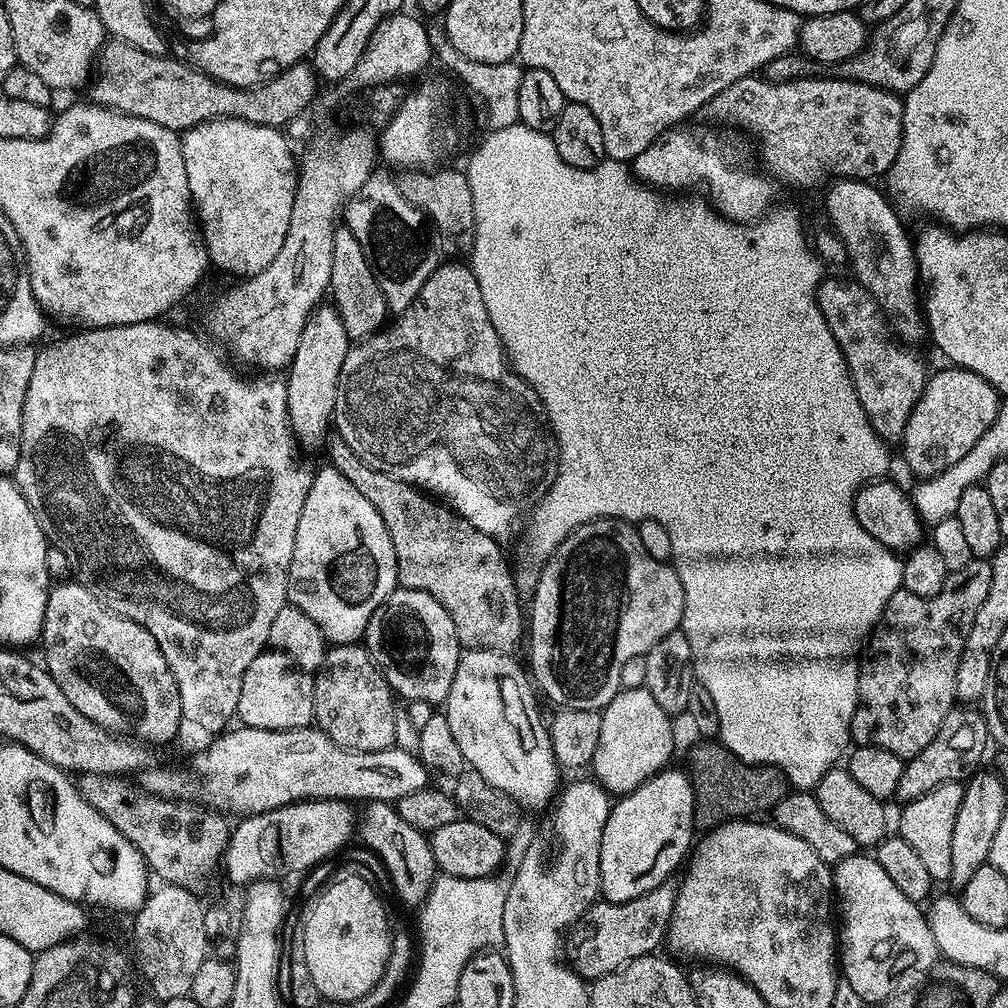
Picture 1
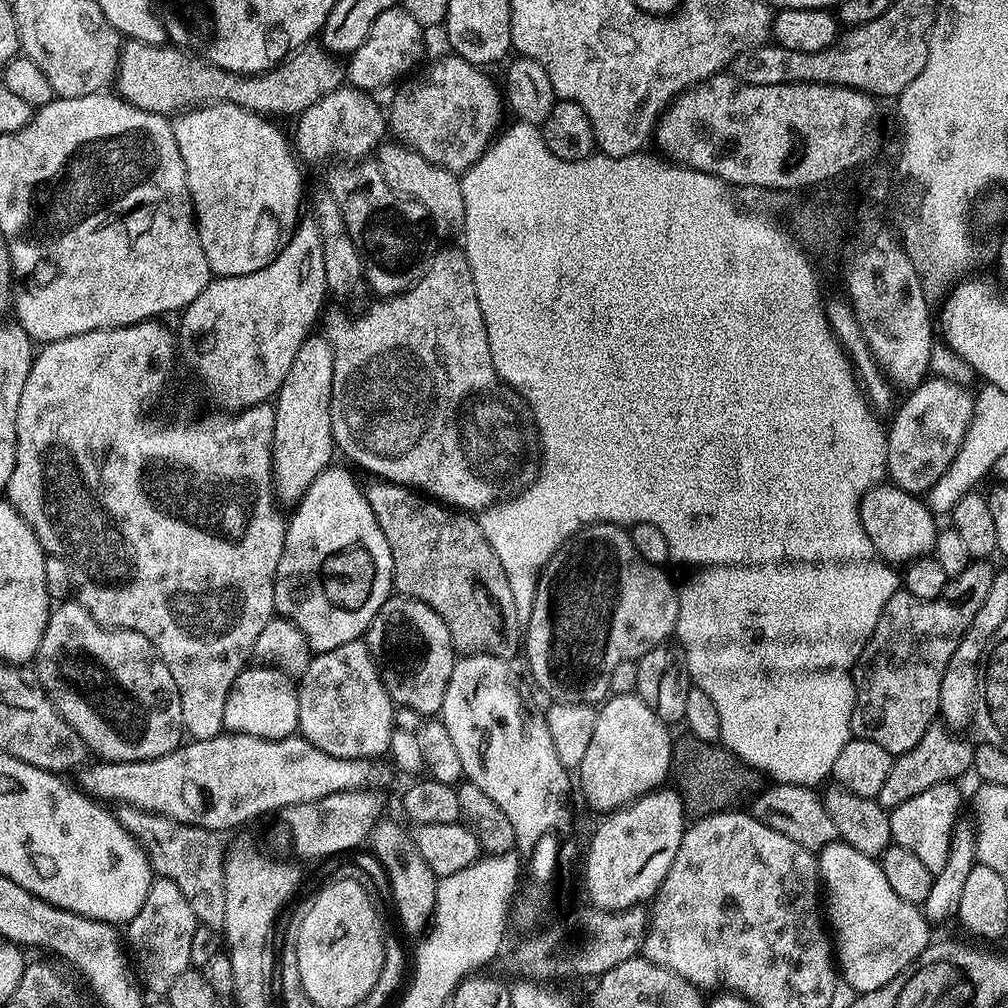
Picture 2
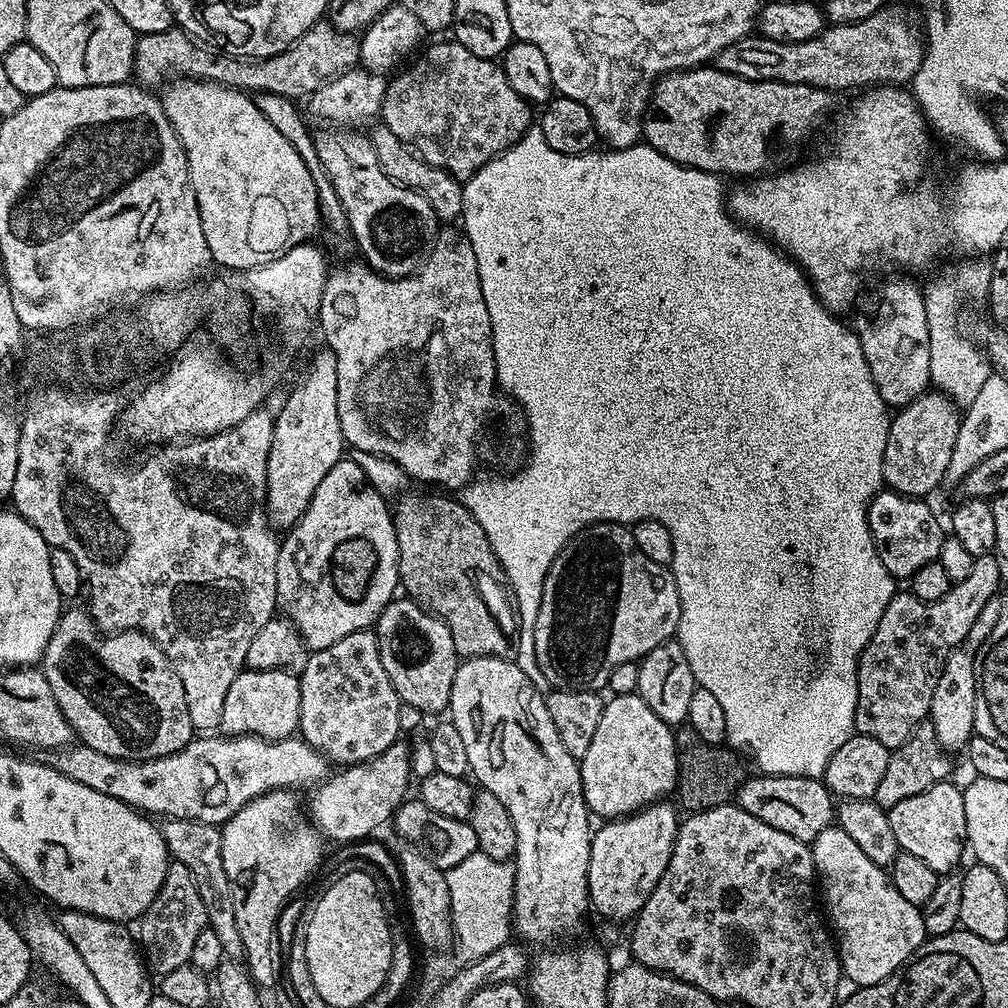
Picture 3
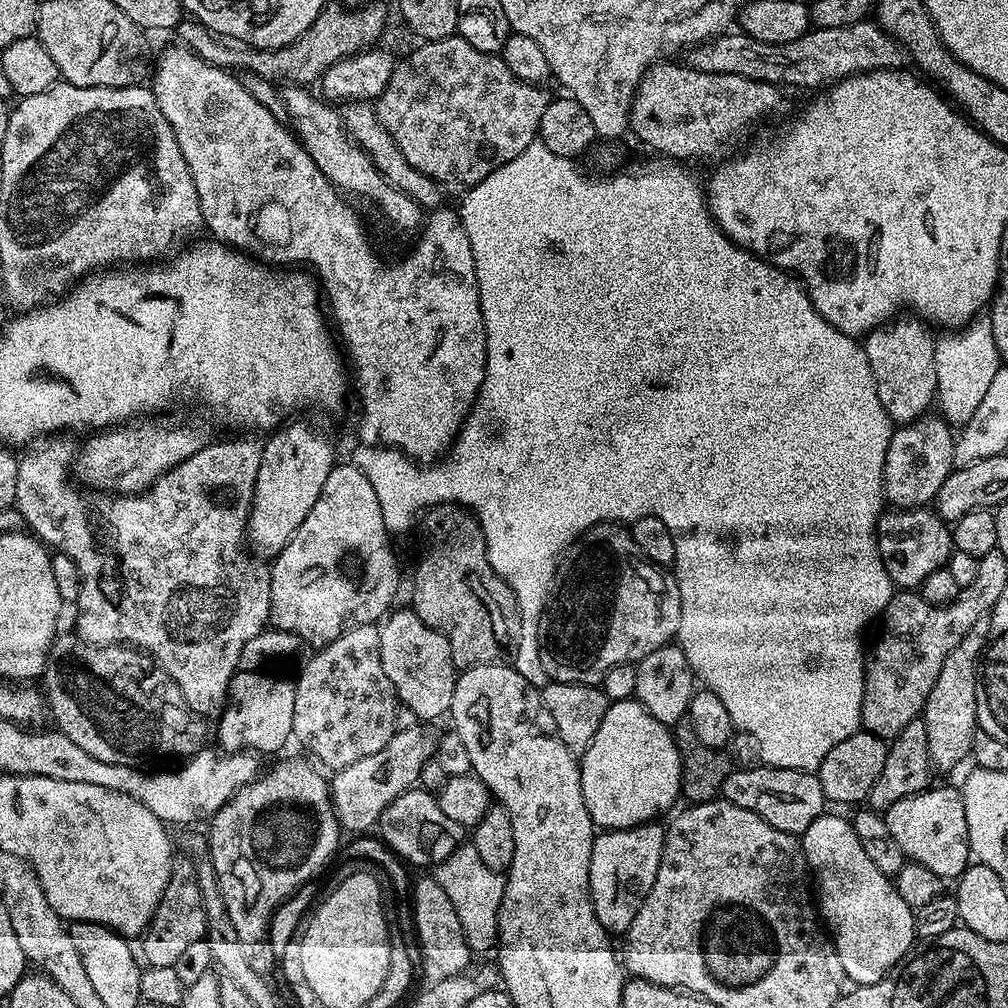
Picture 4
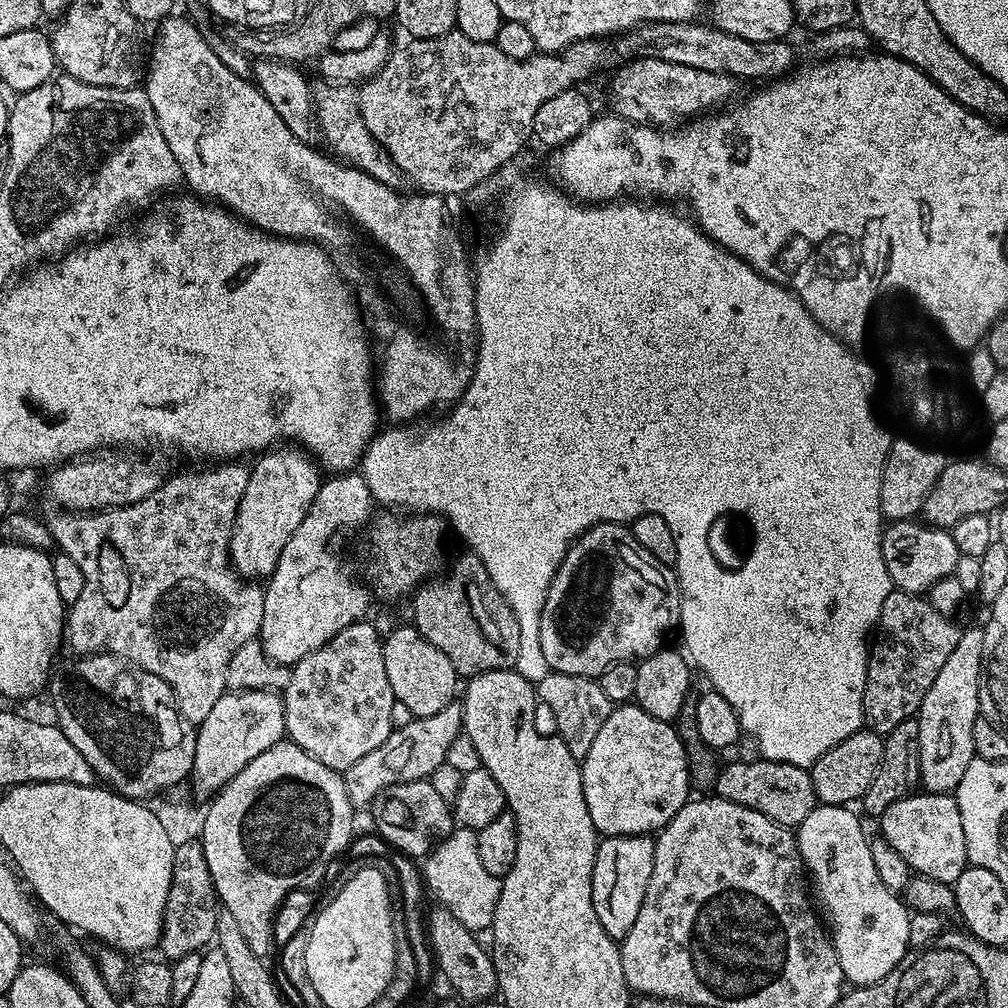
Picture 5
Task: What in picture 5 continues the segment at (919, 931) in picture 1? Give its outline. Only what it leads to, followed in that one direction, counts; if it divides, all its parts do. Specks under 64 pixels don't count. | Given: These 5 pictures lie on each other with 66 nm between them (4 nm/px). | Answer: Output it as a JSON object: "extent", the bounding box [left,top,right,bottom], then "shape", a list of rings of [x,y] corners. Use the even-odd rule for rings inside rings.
{"extent":[794,803,910,986],"shape":[[[817,803],[816,808],[810,810],[799,828],[795,829],[794,835],[810,881],[811,895],[822,913],[832,945],[836,947],[844,979],[849,985],[863,986],[877,984],[879,980],[886,978],[886,974],[890,974],[890,970],[894,970],[894,966],[898,966],[898,962],[902,962],[902,958],[910,950],[910,912],[897,893],[882,886],[878,870],[874,867],[874,858],[870,855],[870,836],[864,833],[864,828],[860,825],[861,817],[855,812],[856,817],[852,811],[851,807],[843,804]]]}

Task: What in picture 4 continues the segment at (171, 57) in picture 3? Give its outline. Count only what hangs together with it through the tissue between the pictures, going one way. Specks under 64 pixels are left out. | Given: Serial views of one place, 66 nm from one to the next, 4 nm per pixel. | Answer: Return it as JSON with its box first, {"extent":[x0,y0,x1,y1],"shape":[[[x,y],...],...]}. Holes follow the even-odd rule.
{"extent":[191,4,388,86],"shape":[[[367,4],[351,10],[344,6],[325,8],[318,14],[315,22],[293,44],[288,44],[285,48],[261,50],[251,46],[229,46],[203,31],[193,34],[191,47],[202,59],[228,70],[253,72],[271,82],[288,80],[284,82],[292,86],[312,86],[312,83],[315,85],[321,79],[330,66],[334,66],[340,60],[355,57],[377,43],[375,40],[379,38],[380,31],[388,20],[388,8],[384,4]]]}

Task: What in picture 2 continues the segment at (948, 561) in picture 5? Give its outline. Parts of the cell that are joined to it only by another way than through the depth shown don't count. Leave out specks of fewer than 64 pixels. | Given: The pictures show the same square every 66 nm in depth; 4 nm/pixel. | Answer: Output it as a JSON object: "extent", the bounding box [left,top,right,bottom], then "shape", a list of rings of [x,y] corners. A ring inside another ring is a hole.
{"extent":[860,482,937,566],"shape":[[[891,482],[871,487],[861,498],[860,521],[870,536],[876,555],[889,566],[907,566],[936,547],[937,517],[919,495],[903,492]]]}

